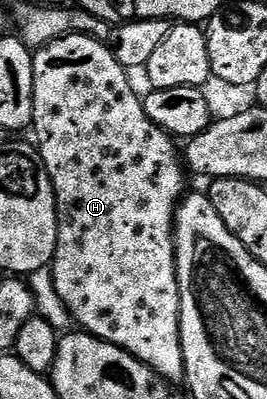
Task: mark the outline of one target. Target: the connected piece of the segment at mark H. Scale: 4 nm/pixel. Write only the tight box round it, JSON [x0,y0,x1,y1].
[32,33,187,380]

